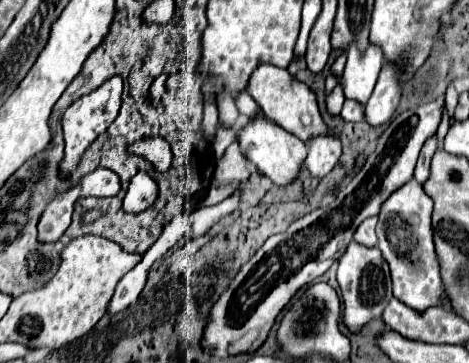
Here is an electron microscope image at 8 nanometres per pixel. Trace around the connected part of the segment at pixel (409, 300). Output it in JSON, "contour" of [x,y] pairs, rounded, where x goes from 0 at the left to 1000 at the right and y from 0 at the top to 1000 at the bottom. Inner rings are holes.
{"contour":[[[872,499],[846,526],[829,537],[829,548],[812,565],[808,581],[808,614],[804,614],[804,680],[812,686],[817,708],[829,719],[834,736],[834,769],[838,769],[838,813],[859,829],[864,840],[902,857],[910,846],[936,840],[945,780],[936,758],[936,730],[923,686],[923,642],[919,642],[919,581],[923,581],[923,548],[906,537],[902,515],[889,499]],[[889,587],[898,603],[889,625],[876,614],[876,592]],[[881,725],[902,725],[906,763],[889,763],[876,747]]]}

